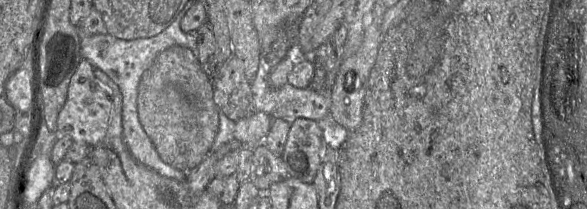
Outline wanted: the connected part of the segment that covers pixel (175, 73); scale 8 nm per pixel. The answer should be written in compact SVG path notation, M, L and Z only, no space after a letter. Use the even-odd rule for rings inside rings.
M179 45L171 46L159 53L143 73L138 85L138 117L164 163L188 172L211 152L219 130L219 109L213 99L213 90L213 79L200 64L196 54Z

